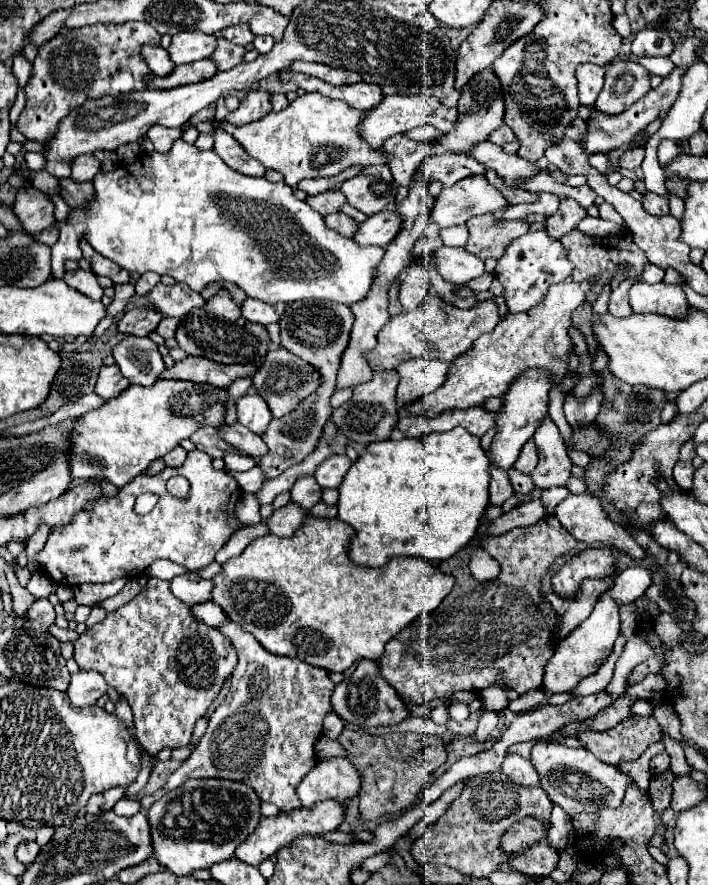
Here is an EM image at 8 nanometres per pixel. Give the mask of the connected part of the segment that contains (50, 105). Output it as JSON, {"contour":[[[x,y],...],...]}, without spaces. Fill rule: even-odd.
{"contour":[[[130,21],[122,25],[88,25],[66,29],[48,43],[42,43],[26,93],[26,109],[16,121],[16,129],[32,141],[46,143],[56,133],[60,119],[72,109],[84,105],[88,99],[100,99],[104,95],[120,95],[146,89],[146,77],[152,73],[140,55],[144,43],[160,45],[160,33],[142,21]],[[80,43],[80,49],[78,45]]]}

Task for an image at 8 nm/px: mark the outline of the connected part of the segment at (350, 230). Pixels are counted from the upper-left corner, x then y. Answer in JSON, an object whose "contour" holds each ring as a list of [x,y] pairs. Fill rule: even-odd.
{"contour":[[[332,213],[332,215],[328,215],[326,217],[326,225],[332,227],[332,229],[336,229],[336,231],[340,231],[340,235],[344,235],[344,237],[352,237],[358,231],[358,223],[352,217],[344,215],[344,213]]]}

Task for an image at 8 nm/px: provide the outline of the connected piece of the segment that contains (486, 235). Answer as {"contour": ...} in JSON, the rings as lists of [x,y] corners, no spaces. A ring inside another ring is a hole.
{"contour":[[[480,215],[480,217],[472,217],[468,223],[468,231],[470,231],[470,239],[466,243],[466,249],[474,255],[478,255],[480,259],[500,259],[500,255],[504,253],[504,249],[508,247],[508,243],[512,243],[512,239],[524,235],[530,225],[526,221],[500,221],[496,223],[494,215]]]}

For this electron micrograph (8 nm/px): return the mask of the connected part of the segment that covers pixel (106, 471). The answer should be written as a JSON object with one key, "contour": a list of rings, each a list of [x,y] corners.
{"contour":[[[158,379],[152,387],[130,385],[118,397],[108,399],[102,409],[90,411],[80,417],[76,423],[76,433],[72,435],[72,453],[70,453],[70,469],[72,477],[92,479],[92,477],[108,477],[116,487],[124,487],[134,477],[142,475],[148,465],[156,459],[162,459],[168,451],[180,445],[182,439],[190,439],[194,431],[200,427],[218,427],[226,417],[228,387],[212,387],[208,383],[192,383],[192,381],[172,381]]]}

